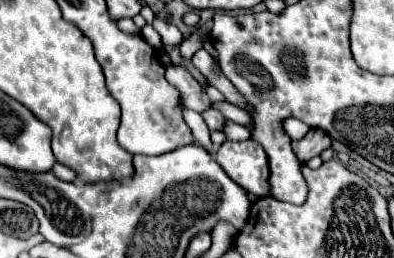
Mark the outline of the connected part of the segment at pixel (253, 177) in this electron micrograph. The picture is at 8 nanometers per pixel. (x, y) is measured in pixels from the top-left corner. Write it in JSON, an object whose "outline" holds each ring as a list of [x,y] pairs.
{"outline":[[[224,141],[214,159],[226,175],[248,193],[254,193],[256,197],[268,195],[268,157],[256,141]]]}

